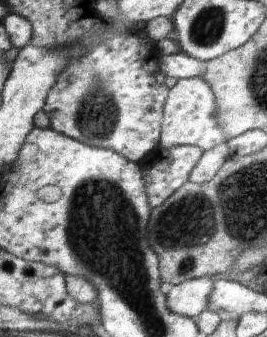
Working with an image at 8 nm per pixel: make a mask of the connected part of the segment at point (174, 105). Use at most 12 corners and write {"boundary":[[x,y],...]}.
{"boundary":[[202,76],[168,90],[158,147],[229,139]]}

